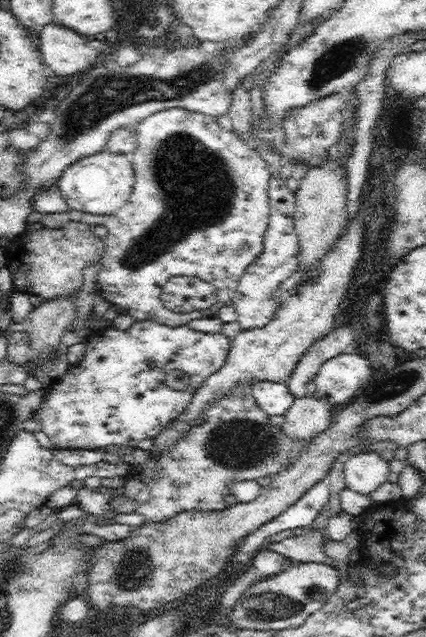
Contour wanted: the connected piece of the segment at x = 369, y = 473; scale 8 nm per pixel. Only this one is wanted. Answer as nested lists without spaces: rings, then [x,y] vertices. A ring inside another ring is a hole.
[[[361,453],[344,463],[345,486],[367,493],[385,483],[389,475],[388,462],[375,453]]]

